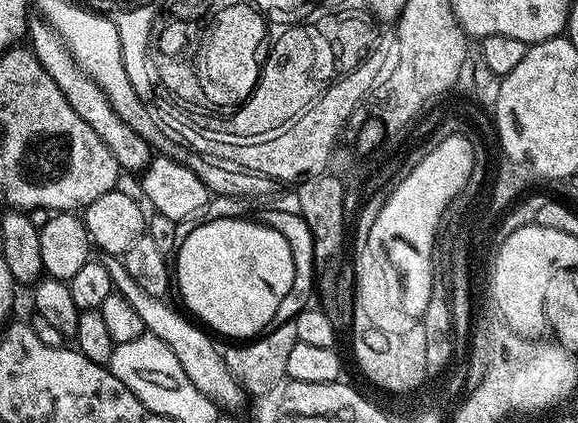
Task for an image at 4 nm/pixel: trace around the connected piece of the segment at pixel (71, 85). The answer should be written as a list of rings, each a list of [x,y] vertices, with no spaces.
[[[34,17],[29,20],[28,45],[40,61],[40,65],[44,65],[44,73],[48,73],[48,77],[52,77],[52,81],[56,81],[56,89],[60,89],[60,93],[64,93],[64,99],[68,101],[68,105],[72,105],[72,110],[80,113],[80,117],[84,117],[84,121],[88,121],[88,125],[92,125],[96,137],[100,137],[100,141],[104,141],[104,145],[108,145],[108,153],[112,153],[112,157],[116,157],[119,168],[123,172],[145,172],[152,158],[148,141],[144,141],[144,137],[138,136],[129,125],[124,125],[124,121],[120,121],[120,113],[116,113],[116,109],[112,109],[104,89],[100,89],[98,82],[91,75],[87,75],[75,62],[65,43],[45,19]]]

